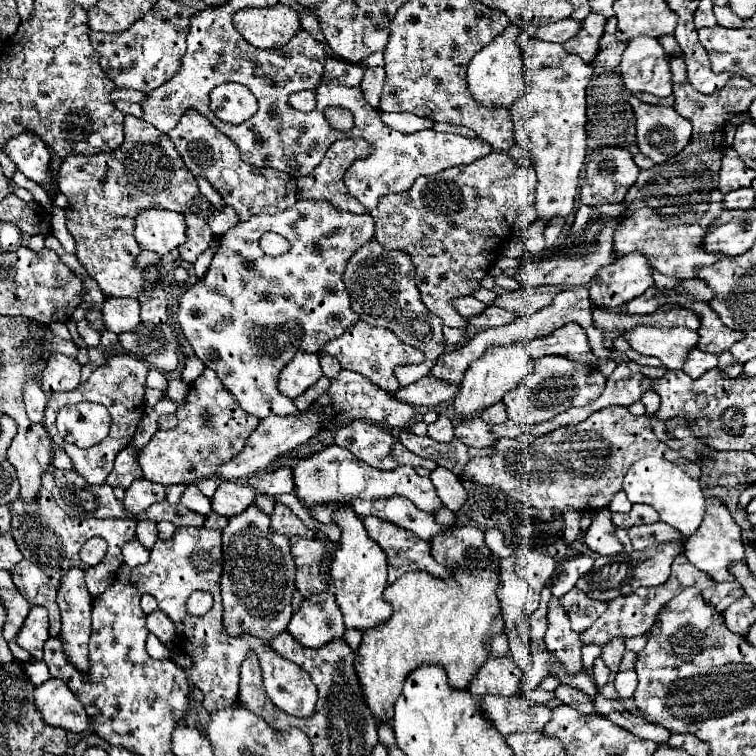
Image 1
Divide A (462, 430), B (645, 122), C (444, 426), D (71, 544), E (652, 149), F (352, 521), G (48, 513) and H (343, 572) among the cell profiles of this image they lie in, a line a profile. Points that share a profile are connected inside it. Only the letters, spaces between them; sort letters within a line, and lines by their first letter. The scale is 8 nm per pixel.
A
B E
C
D G
F H

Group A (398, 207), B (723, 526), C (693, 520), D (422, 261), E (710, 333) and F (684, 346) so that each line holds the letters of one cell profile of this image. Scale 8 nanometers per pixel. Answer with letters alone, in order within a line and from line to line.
A D
B
C
E
F

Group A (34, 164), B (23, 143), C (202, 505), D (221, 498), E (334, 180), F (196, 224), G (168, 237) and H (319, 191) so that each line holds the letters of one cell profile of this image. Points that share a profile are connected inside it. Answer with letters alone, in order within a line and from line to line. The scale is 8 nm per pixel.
A B
C
D
E H
F
G

